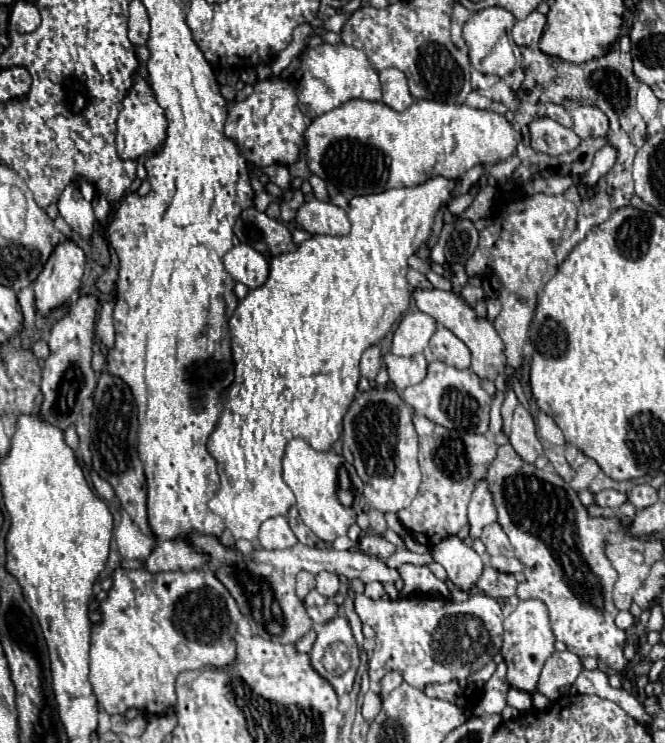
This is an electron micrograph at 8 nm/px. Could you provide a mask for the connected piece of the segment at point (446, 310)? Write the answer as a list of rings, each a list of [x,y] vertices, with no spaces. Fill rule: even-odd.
[[[454,264],[452,266],[454,276],[452,276],[452,290],[438,290],[438,288],[414,288],[412,290],[412,298],[418,306],[418,310],[430,314],[438,324],[446,326],[450,332],[454,332],[472,352],[472,370],[480,376],[480,378],[488,378],[494,380],[500,372],[504,372],[506,366],[506,356],[504,356],[504,344],[498,336],[498,332],[494,330],[494,326],[488,320],[482,320],[476,316],[476,312],[462,300],[460,290],[468,284],[468,276],[464,272],[464,266]]]

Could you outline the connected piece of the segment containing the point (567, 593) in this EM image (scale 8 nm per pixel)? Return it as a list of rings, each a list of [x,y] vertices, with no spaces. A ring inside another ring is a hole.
[[[510,444],[498,448],[496,460],[490,464],[486,476],[490,490],[494,494],[494,502],[498,508],[498,522],[510,544],[514,548],[516,558],[526,566],[526,582],[518,584],[518,598],[538,598],[548,606],[550,622],[556,640],[564,642],[566,648],[582,656],[602,658],[610,668],[622,672],[626,666],[626,658],[622,654],[622,646],[626,642],[626,632],[614,624],[618,610],[612,602],[612,586],[618,574],[610,566],[604,556],[604,534],[622,532],[622,524],[616,516],[612,518],[590,518],[586,508],[580,504],[576,492],[570,488],[566,480],[562,480],[552,470],[538,470],[532,464],[524,462]]]

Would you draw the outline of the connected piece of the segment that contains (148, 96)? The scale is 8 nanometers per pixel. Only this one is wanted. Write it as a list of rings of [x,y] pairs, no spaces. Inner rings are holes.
[[[134,78],[134,86],[124,98],[124,106],[118,116],[118,132],[116,132],[116,152],[122,160],[138,160],[146,154],[156,154],[166,138],[166,116],[160,104],[156,102],[150,86],[142,78]]]

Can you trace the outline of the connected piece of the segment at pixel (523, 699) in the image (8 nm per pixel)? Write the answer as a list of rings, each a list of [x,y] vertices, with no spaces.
[[[512,688],[512,690],[508,692],[508,704],[514,706],[514,708],[518,708],[518,710],[522,710],[522,708],[524,708],[522,704],[532,704],[532,698],[530,698],[528,692],[518,690],[518,688]]]

